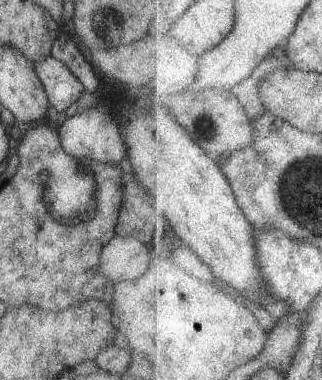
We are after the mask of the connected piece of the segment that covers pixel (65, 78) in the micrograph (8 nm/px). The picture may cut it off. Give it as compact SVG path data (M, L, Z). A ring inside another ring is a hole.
M52 55L33 62L33 69L43 86L47 102L58 113L75 104L84 90L70 70Z

